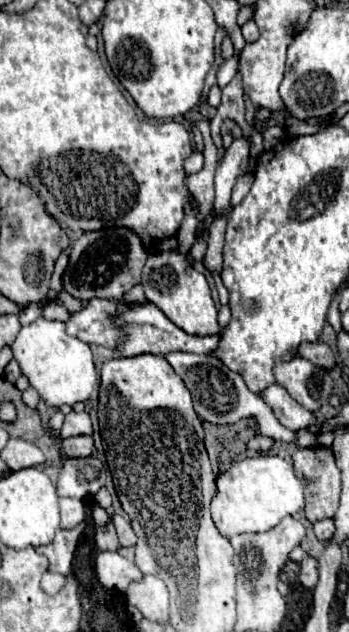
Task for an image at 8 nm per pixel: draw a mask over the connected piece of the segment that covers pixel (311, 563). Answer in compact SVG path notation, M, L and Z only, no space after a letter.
M307 558L301 562L301 574L299 574L299 580L301 584L307 588L307 590L313 590L315 584L319 582L319 570L317 570L317 560L315 558Z

